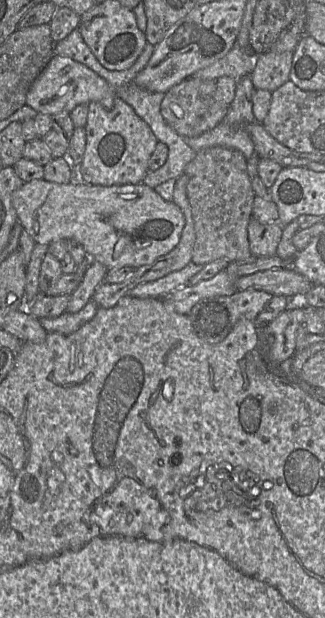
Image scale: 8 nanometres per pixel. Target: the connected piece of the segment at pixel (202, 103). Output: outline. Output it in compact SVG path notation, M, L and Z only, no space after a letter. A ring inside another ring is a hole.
M189 77L171 87L161 103L165 122L182 137L192 137L192 129L206 112L216 91L216 80Z

